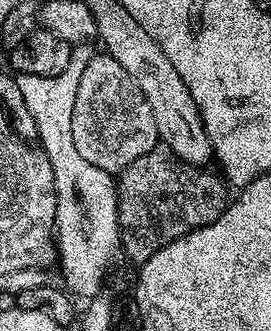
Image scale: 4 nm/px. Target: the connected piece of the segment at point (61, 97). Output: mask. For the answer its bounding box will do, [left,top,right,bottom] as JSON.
[17,68,120,254]

